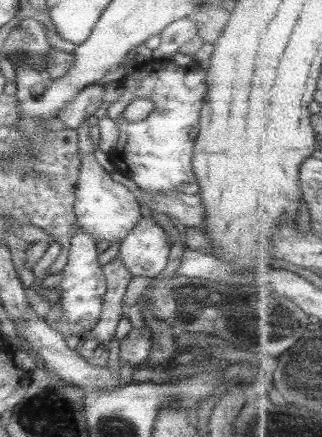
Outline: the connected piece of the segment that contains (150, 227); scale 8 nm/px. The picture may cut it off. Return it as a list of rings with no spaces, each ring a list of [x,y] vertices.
[[[142,217],[119,241],[117,256],[133,277],[155,278],[165,267],[169,246],[165,231],[153,219]]]

